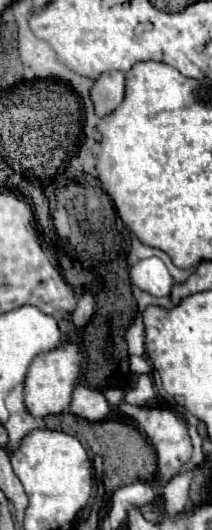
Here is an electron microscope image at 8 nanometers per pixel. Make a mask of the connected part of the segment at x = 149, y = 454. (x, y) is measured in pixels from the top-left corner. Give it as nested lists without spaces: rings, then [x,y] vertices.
[[[55,414],[43,418],[47,428],[59,428],[59,424],[71,424],[69,430],[81,440],[81,444],[87,448],[89,454],[101,454],[105,464],[105,484],[111,490],[117,490],[119,486],[131,484],[131,482],[153,482],[157,472],[157,454],[155,448],[141,436],[141,432],[135,426],[121,424],[115,420],[101,420],[101,422],[89,422],[75,414]]]

